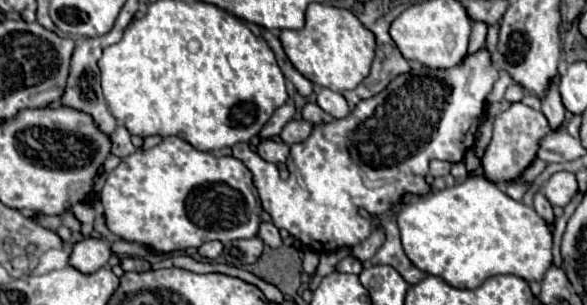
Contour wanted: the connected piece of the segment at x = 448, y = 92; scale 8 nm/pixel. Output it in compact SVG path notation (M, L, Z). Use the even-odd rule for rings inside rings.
M480 49L474 55L468 55L460 65L452 69L420 69L410 71L406 75L398 75L380 95L360 101L350 117L336 119L328 125L314 125L308 139L294 143L290 149L290 161L288 161L288 179L280 179L276 165L262 161L258 153L250 151L246 143L238 143L232 147L232 155L242 161L254 177L254 187L260 195L264 211L270 213L272 223L278 229L286 229L290 235L294 235L298 241L302 241L306 247L314 249L316 253L332 253L342 247L354 247L368 239L372 233L372 221L362 219L356 209L364 207L370 215L376 215L380 219L380 227L384 229L386 241L378 249L378 253L372 257L372 265L390 265L394 267L408 285L418 283L428 273L420 271L404 253L400 231L396 225L396 217L402 209L402 197L404 195L416 195L424 197L432 193L432 187L426 183L428 175L428 163L433 159L457 163L462 161L462 155L466 149L470 149L476 141L478 125L484 117L484 103L486 95L490 93L494 81L498 79L498 73L490 67L490 53L486 49ZM446 115L462 117L462 121L446 121Z

